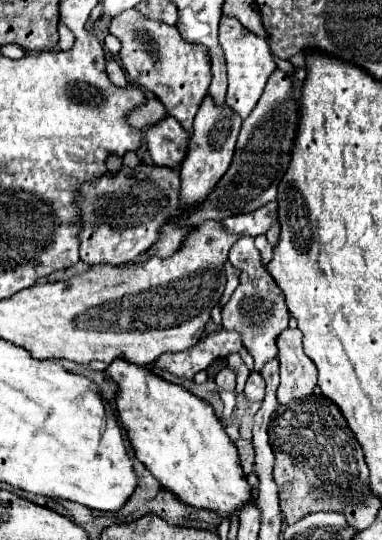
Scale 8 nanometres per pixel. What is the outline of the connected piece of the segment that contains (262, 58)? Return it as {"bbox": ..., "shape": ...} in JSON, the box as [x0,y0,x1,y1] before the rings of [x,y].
{"bbox":[219,16,275,118],"shape":[[[221,16],[219,22],[219,44],[223,48],[225,56],[225,66],[227,66],[227,76],[229,76],[229,88],[227,88],[227,104],[241,116],[247,118],[255,104],[259,102],[265,82],[269,74],[275,70],[275,62],[271,58],[269,44],[249,32],[235,16]]]}

